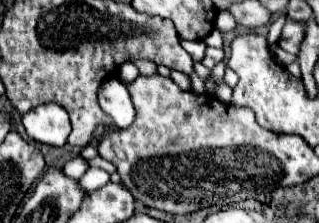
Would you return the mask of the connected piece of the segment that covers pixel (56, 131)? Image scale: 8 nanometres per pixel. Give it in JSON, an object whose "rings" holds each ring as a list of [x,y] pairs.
{"rings":[[[55,102],[39,104],[23,116],[23,126],[31,140],[43,142],[49,146],[65,146],[71,132],[69,114],[63,106]]]}

